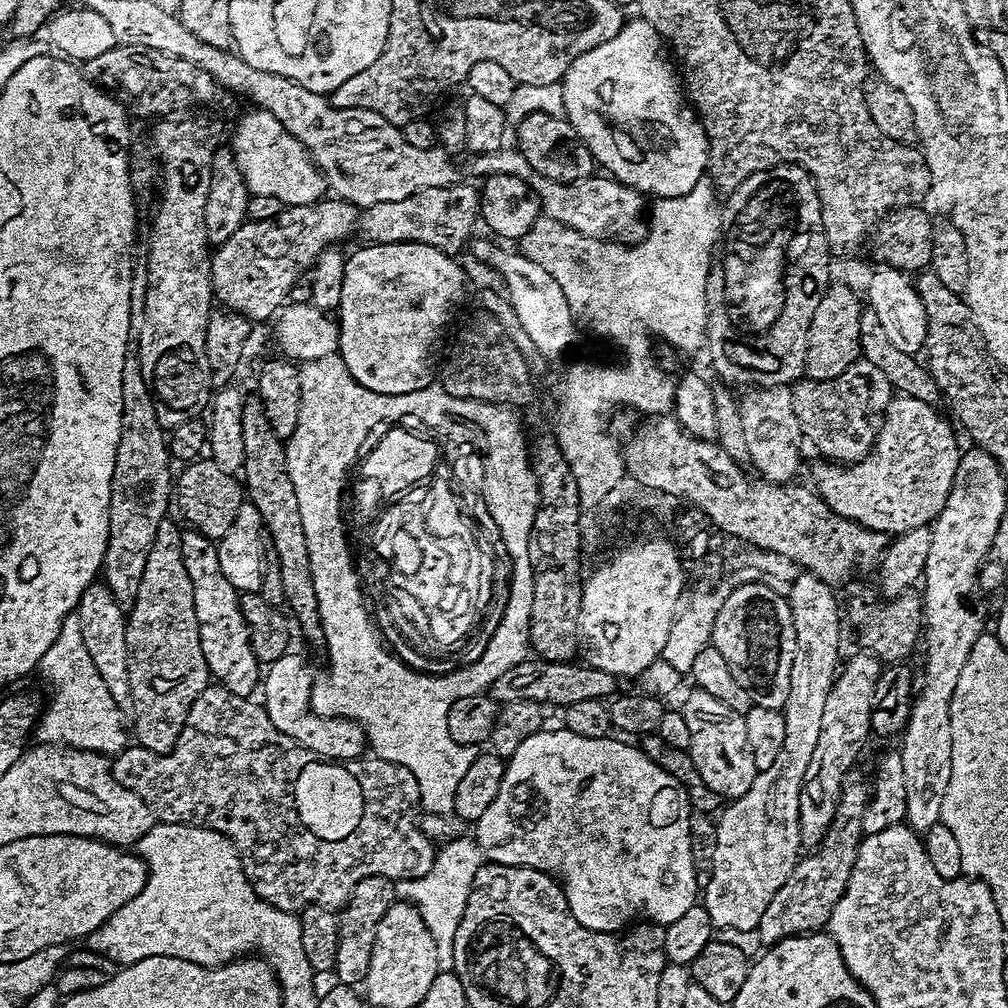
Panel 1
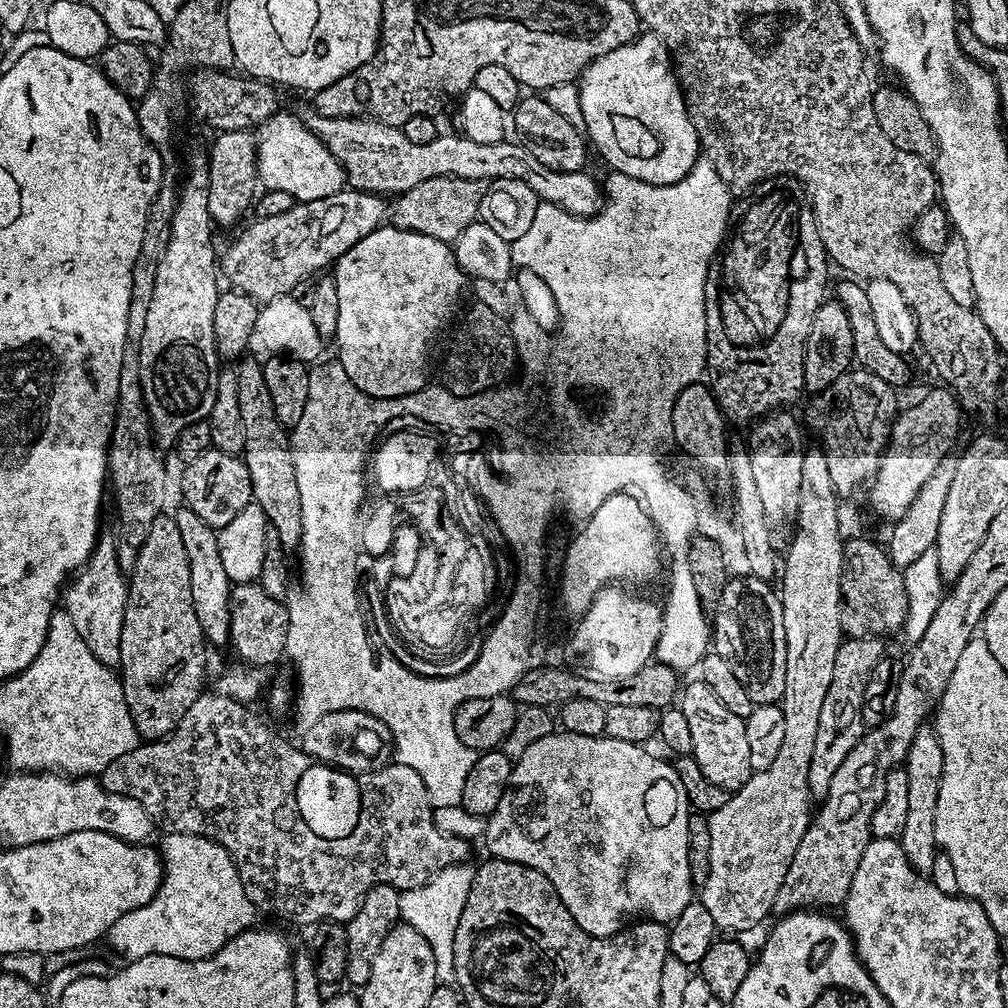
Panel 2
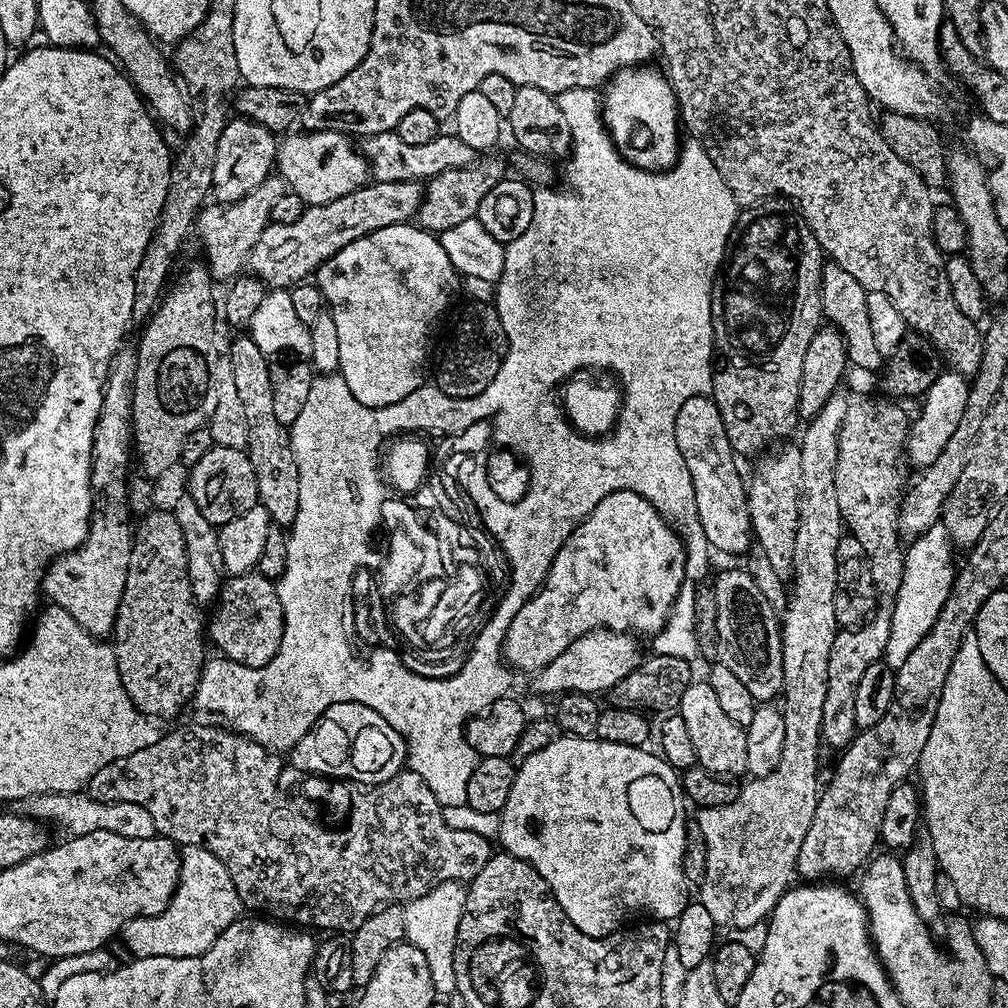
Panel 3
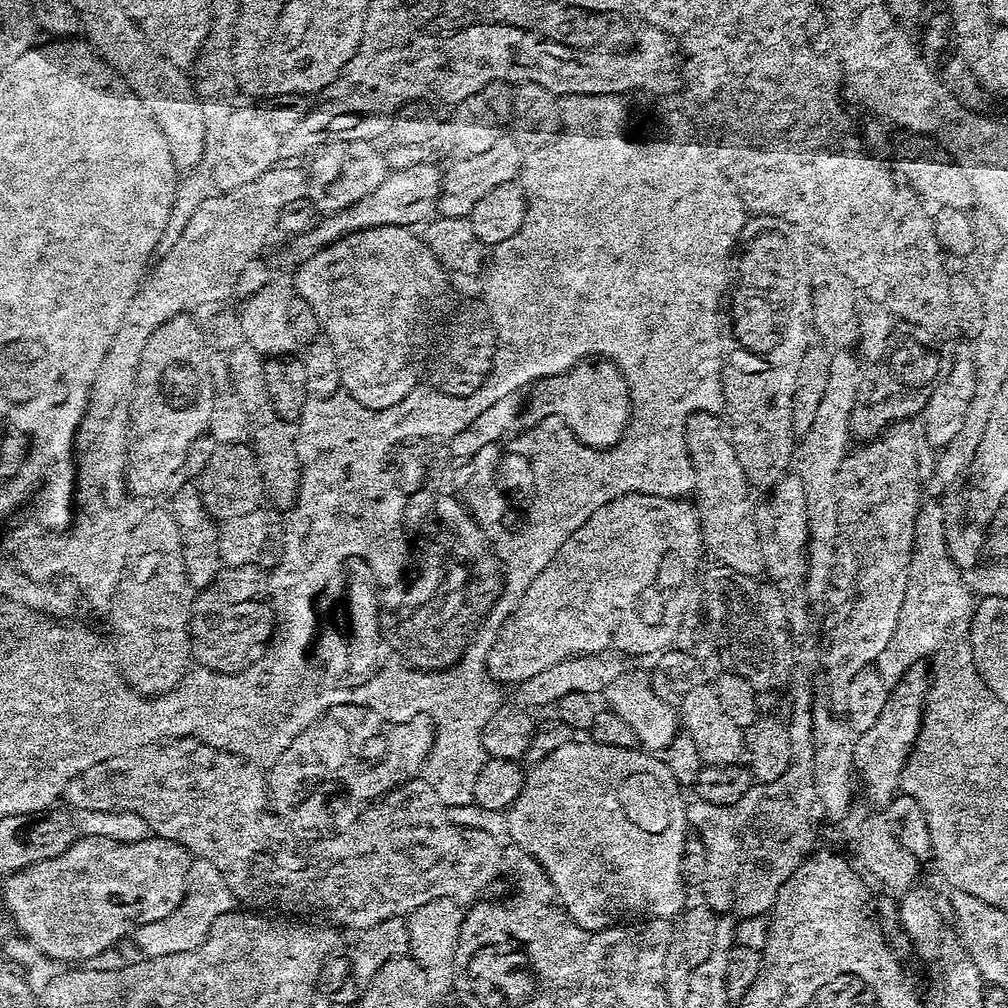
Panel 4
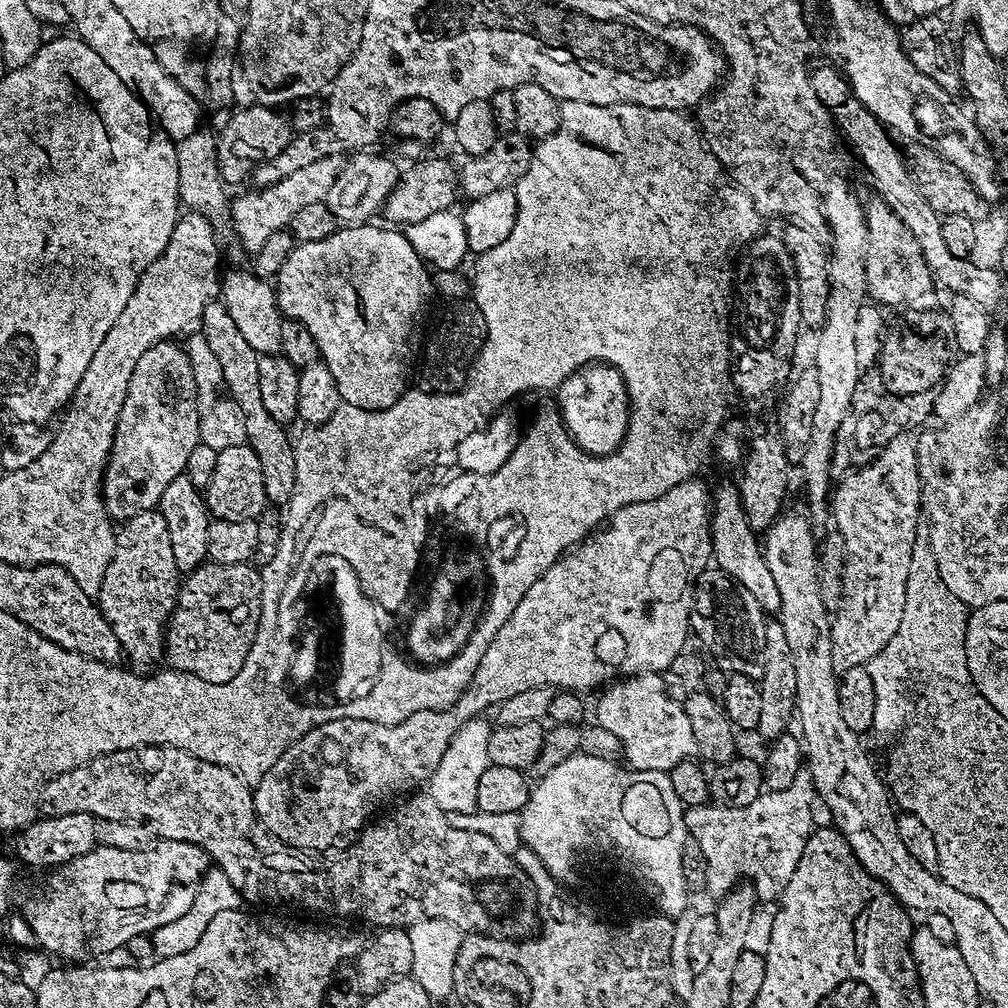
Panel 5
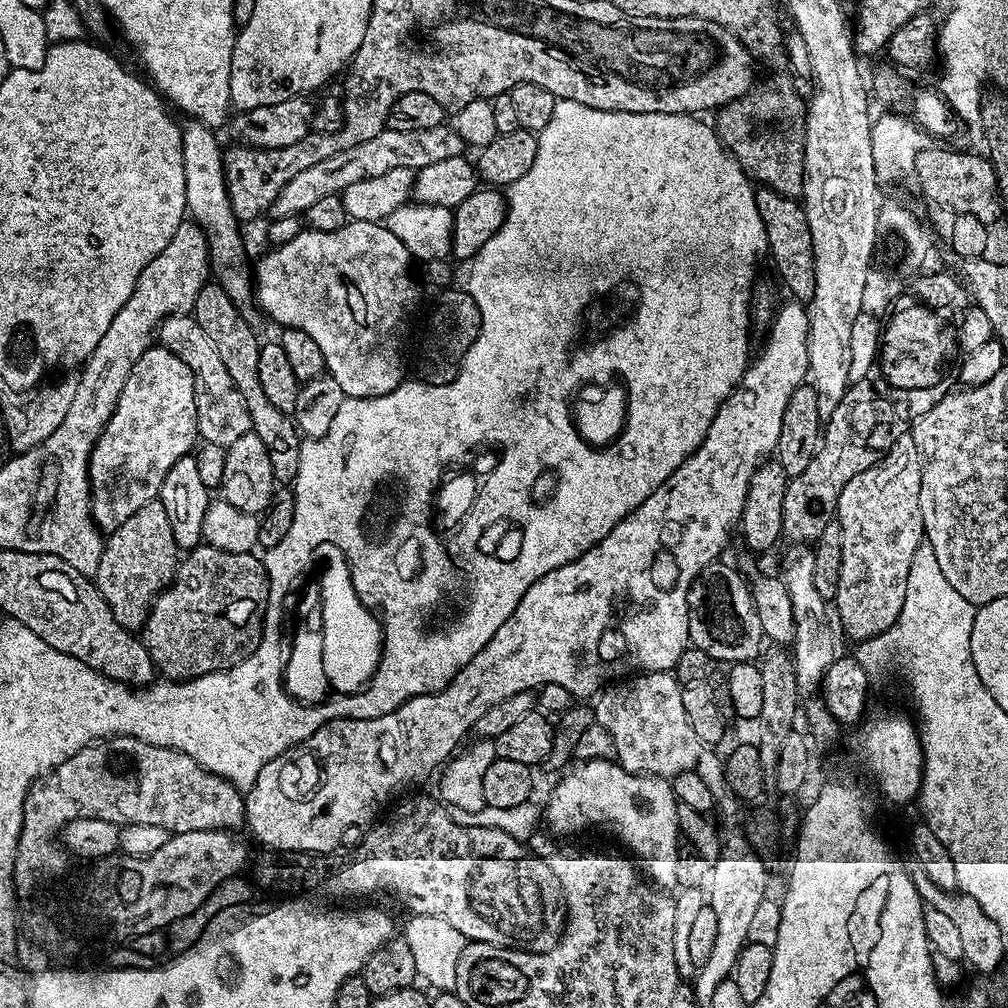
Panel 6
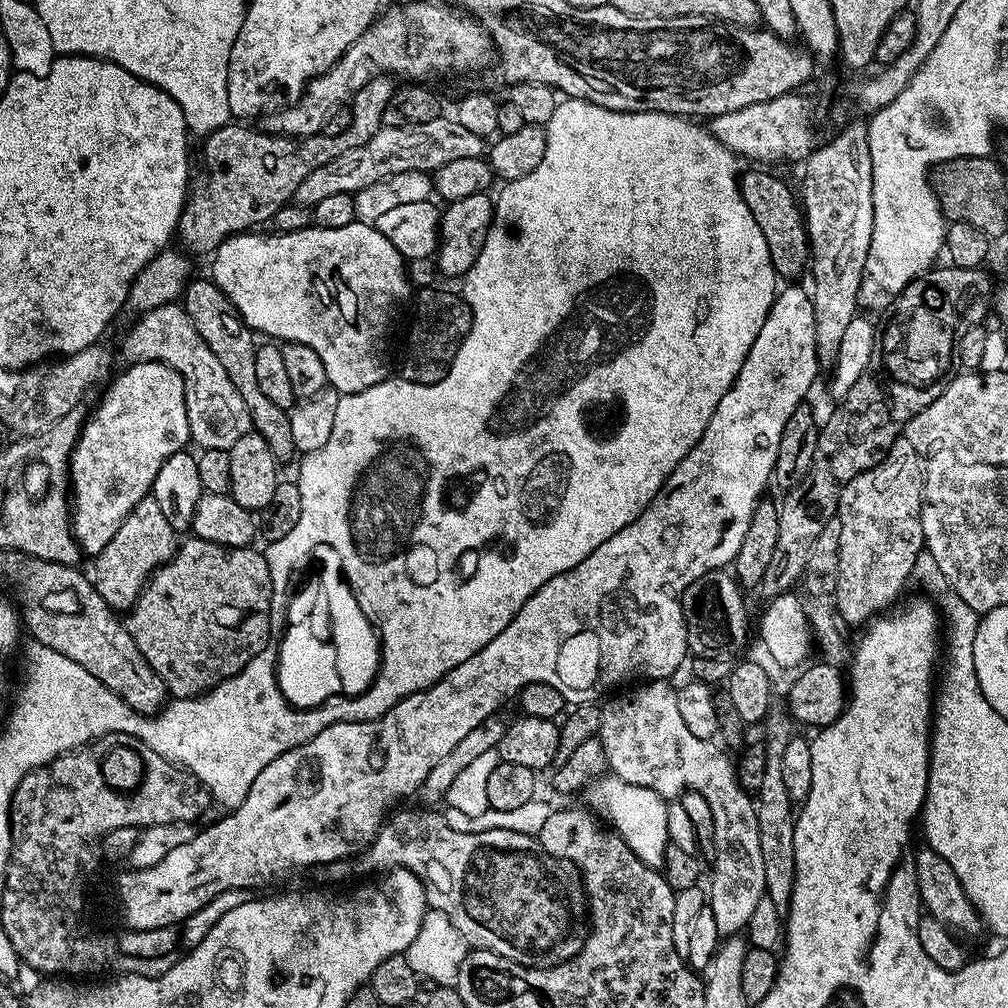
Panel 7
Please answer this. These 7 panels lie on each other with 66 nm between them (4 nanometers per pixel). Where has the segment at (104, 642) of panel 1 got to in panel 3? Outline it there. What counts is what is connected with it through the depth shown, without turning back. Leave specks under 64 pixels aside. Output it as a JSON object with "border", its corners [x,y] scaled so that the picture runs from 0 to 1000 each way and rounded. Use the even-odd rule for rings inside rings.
{"border":[[[120,344],[111,356],[101,407],[91,436],[91,515],[87,518],[87,533],[73,547],[56,553],[42,576],[43,590],[49,591],[47,594],[51,598],[65,604],[81,625],[96,633],[112,630],[131,549],[133,520],[127,517],[127,448],[129,452],[131,377],[134,373],[135,346]]]}

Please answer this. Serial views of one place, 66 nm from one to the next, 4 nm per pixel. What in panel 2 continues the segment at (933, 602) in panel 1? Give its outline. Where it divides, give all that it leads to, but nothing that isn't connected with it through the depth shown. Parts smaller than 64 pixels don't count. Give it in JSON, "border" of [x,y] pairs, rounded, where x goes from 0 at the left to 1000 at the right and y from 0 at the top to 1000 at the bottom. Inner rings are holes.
{"border":[[[921,720],[913,722],[895,759],[902,770],[902,788],[899,817],[891,832],[899,851],[914,867],[924,866],[924,861],[929,857],[929,845],[931,849],[931,838],[927,831],[927,804],[931,804],[931,780],[935,776],[936,759],[935,740],[928,725]]]}

